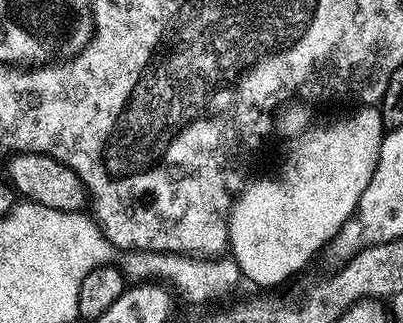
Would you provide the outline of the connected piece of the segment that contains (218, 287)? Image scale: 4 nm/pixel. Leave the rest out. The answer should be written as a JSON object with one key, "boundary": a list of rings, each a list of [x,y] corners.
{"boundary":[[[131,251],[124,256],[124,259],[123,270],[126,280],[160,279],[169,282],[174,288],[179,287],[193,303],[213,303],[216,299],[225,299],[240,283],[243,283],[239,265],[232,257],[203,260],[187,255],[165,254],[162,251]]]}

